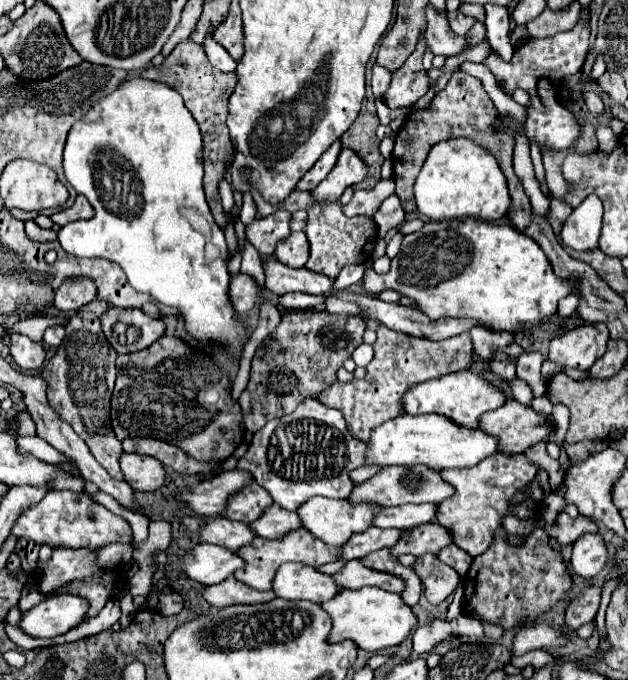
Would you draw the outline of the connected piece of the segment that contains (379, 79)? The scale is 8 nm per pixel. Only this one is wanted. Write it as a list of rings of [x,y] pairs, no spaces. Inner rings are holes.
[[[380,66],[372,68],[372,92],[376,98],[384,96],[386,88],[390,86],[390,80],[392,80],[392,76],[386,68],[380,68]]]

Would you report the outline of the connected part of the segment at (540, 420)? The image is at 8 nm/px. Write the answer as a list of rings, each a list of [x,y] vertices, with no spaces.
[[[508,400],[504,406],[486,412],[480,418],[480,430],[492,430],[494,436],[500,436],[500,452],[506,454],[522,454],[554,432],[548,418],[518,400]]]

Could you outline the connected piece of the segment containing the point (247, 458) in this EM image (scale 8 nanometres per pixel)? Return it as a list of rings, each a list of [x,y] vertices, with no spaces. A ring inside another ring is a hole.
[[[306,400],[296,412],[270,420],[262,430],[258,430],[246,450],[246,454],[238,460],[240,470],[252,472],[254,480],[266,488],[274,502],[288,510],[298,510],[308,498],[312,496],[326,496],[326,498],[348,498],[354,482],[350,478],[350,472],[364,466],[368,456],[368,444],[356,440],[344,420],[344,414],[336,408],[328,408],[320,404],[318,400]]]

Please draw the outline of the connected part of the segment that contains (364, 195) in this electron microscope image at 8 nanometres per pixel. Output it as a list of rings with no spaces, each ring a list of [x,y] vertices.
[[[382,178],[380,184],[376,184],[372,190],[356,190],[352,200],[344,206],[346,216],[356,216],[356,214],[366,214],[374,216],[380,208],[380,204],[390,196],[396,194],[396,186],[392,178]]]

